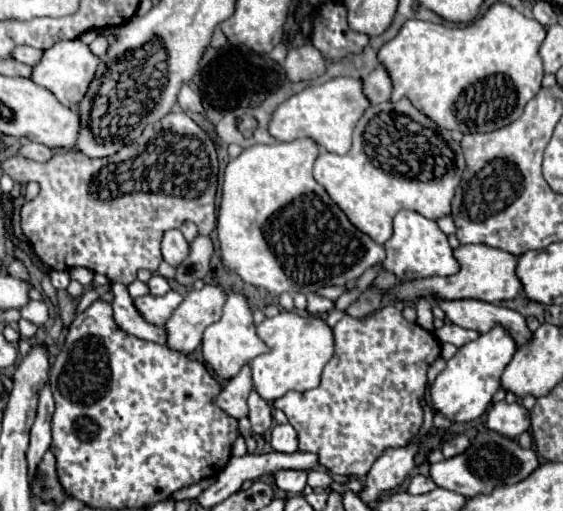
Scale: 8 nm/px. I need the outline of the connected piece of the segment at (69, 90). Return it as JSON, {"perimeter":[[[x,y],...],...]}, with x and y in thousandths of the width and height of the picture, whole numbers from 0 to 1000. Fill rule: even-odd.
{"perimeter":[[[114,76],[78,100],[71,123],[57,135],[57,159],[89,174],[103,190],[107,202],[131,209],[153,186],[153,178],[171,147],[174,127],[178,127],[178,112],[171,112],[153,84],[146,84],[142,76]]]}

